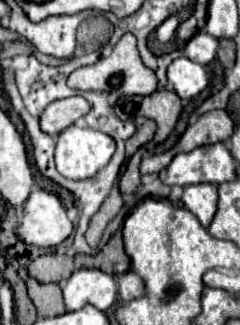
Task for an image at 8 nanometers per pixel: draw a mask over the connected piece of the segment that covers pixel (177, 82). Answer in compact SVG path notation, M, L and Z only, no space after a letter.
M180 56L168 66L168 82L180 98L190 100L208 86L208 76L204 66Z

